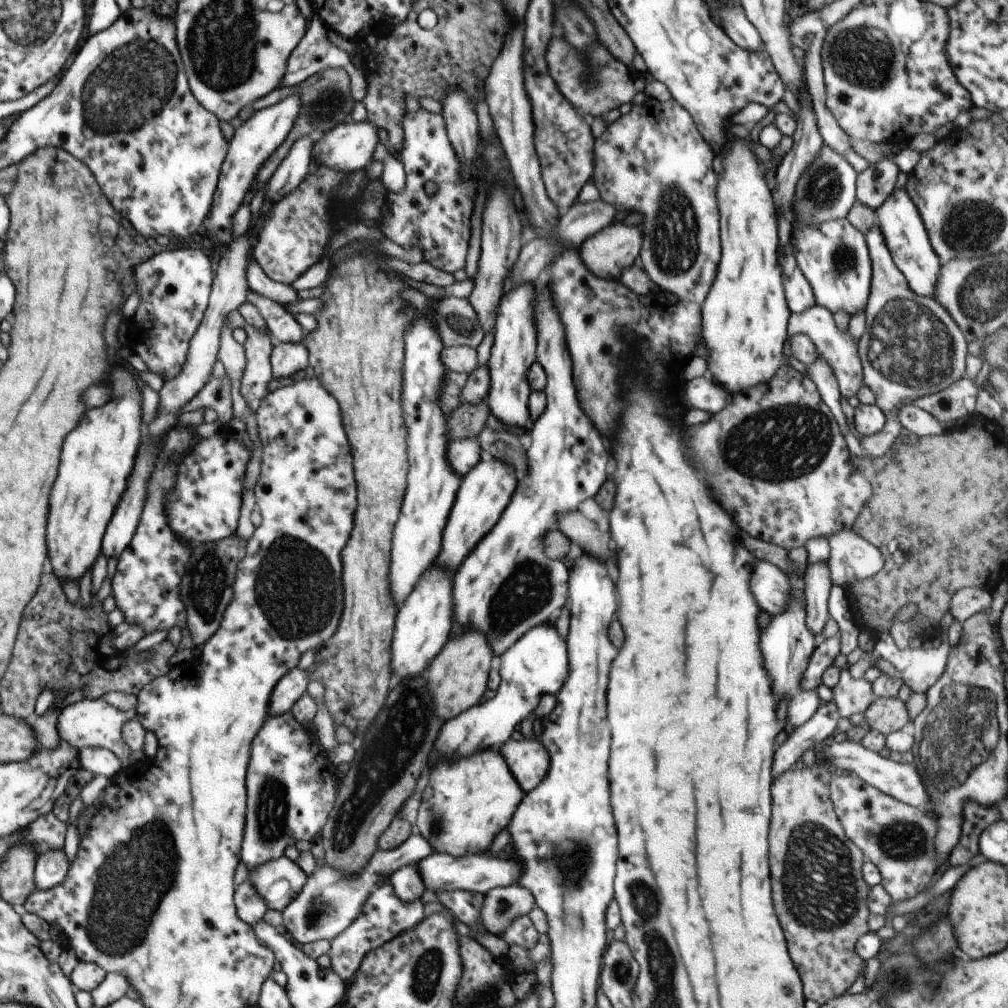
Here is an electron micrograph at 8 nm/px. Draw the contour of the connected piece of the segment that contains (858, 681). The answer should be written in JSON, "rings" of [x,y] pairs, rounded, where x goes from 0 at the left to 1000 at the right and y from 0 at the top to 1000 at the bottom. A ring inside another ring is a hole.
{"rings":[[[833,665],[833,677],[825,685],[833,712],[858,707],[869,691],[865,680],[857,672],[845,673],[842,665]]]}

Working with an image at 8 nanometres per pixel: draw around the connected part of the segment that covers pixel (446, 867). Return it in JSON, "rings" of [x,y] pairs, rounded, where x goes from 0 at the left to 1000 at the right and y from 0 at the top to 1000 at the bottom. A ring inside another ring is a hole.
{"rings":[[[430,845],[423,851],[413,856],[413,861],[417,865],[417,871],[422,881],[430,885],[450,885],[450,883],[459,883],[464,885],[476,885],[481,888],[490,881],[500,881],[512,878],[518,869],[518,857],[514,855],[512,849],[488,849],[488,847],[464,847],[458,851],[450,851],[444,847],[433,847]]]}

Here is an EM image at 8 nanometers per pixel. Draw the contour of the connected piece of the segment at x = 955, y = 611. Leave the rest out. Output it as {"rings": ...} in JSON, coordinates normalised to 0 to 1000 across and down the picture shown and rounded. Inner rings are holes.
{"rings":[[[956,582],[949,585],[943,593],[941,606],[945,615],[954,619],[966,609],[982,603],[984,588],[974,582]]]}

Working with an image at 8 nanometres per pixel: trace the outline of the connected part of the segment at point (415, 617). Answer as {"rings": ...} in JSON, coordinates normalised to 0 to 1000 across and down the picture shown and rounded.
{"rings":[[[429,559],[427,565],[417,571],[409,589],[397,599],[393,609],[393,625],[389,635],[389,663],[395,671],[413,671],[427,661],[435,648],[445,636],[450,614],[448,597],[449,572]]]}

